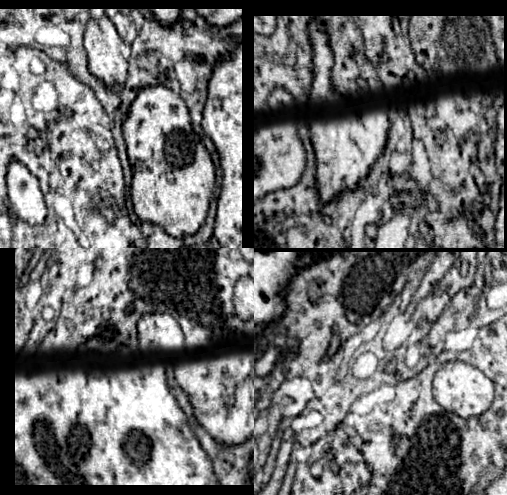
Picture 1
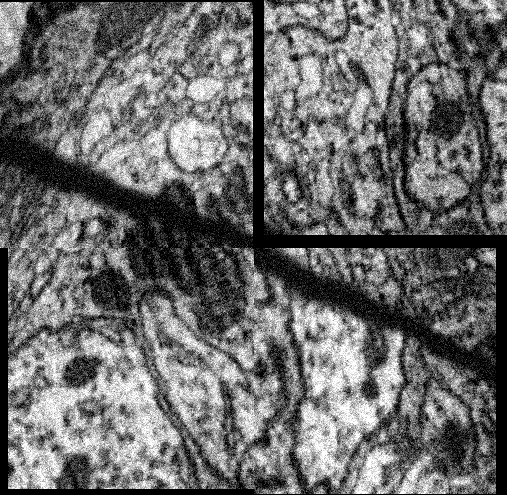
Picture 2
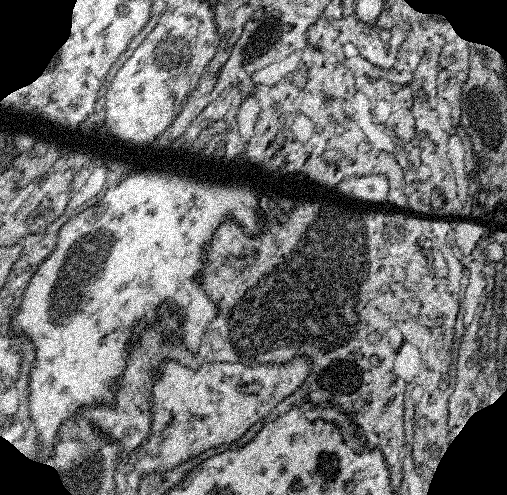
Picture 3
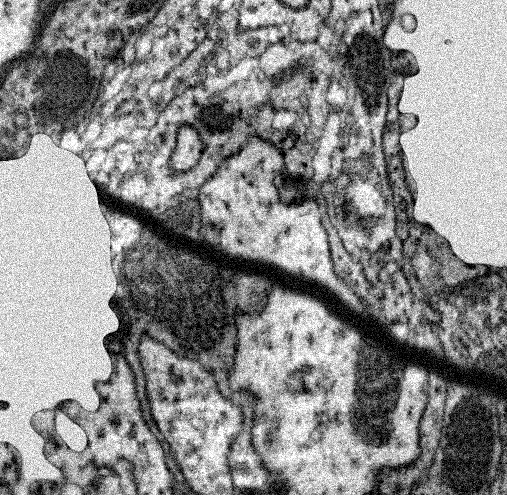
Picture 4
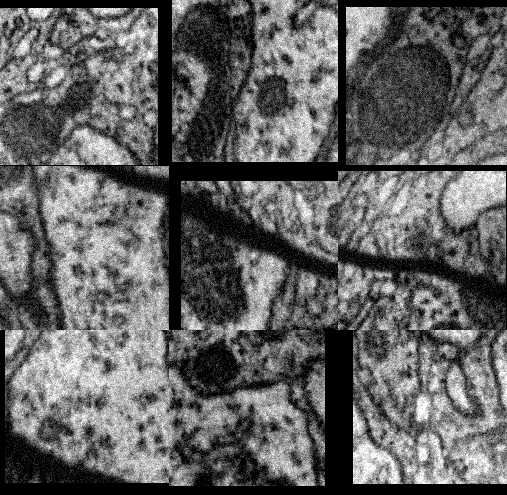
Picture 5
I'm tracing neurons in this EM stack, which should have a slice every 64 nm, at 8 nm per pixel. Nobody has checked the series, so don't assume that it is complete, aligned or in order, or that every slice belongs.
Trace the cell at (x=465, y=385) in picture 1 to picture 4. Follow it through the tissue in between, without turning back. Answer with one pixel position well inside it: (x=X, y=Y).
(x=190, y=145)

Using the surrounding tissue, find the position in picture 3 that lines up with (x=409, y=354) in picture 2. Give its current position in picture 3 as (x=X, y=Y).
(x=53, y=243)

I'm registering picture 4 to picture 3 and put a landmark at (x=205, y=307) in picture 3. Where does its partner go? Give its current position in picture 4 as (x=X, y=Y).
(x=255, y=334)

